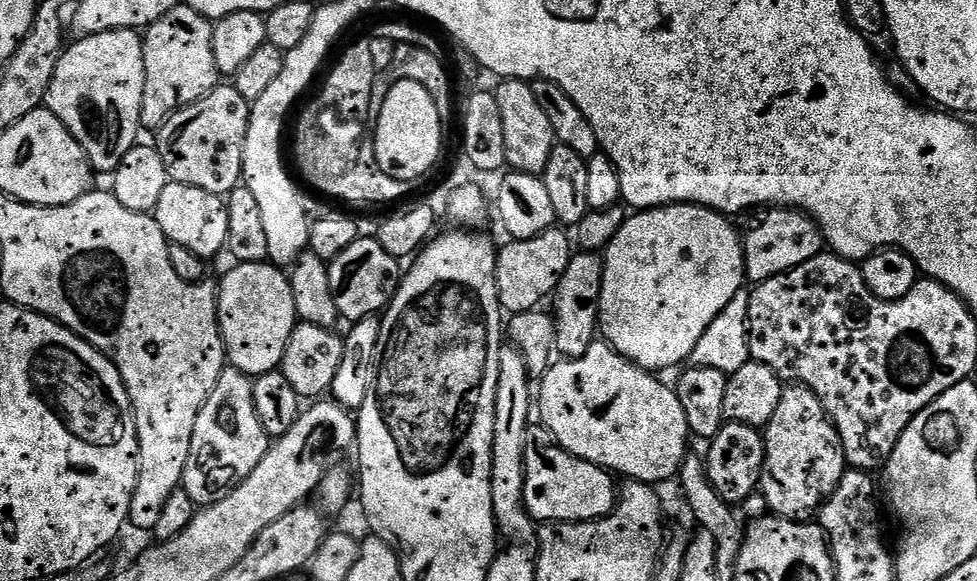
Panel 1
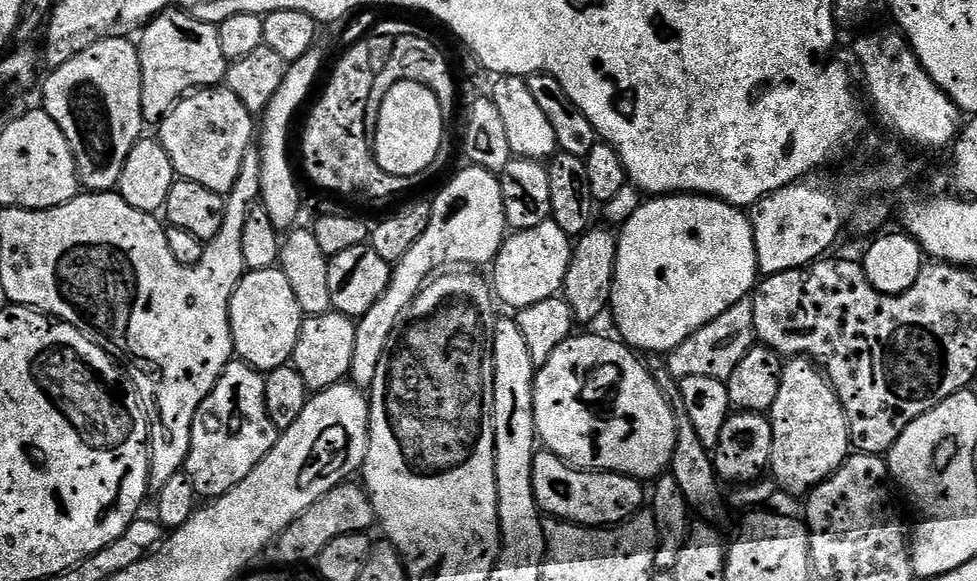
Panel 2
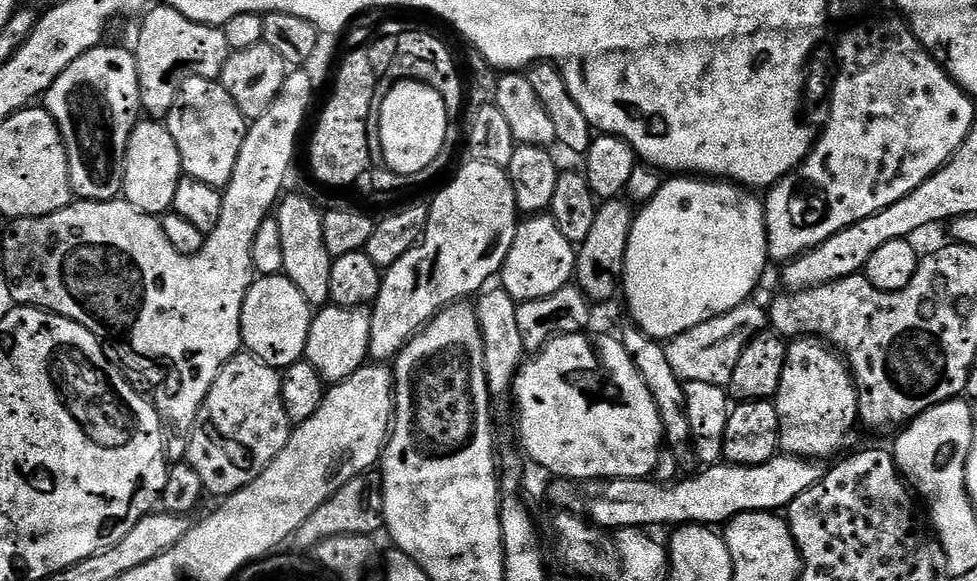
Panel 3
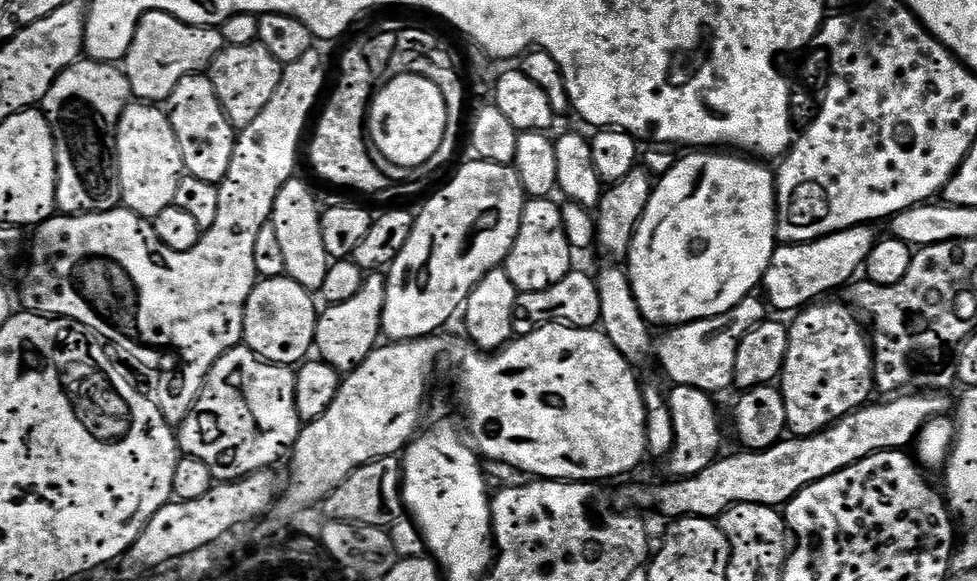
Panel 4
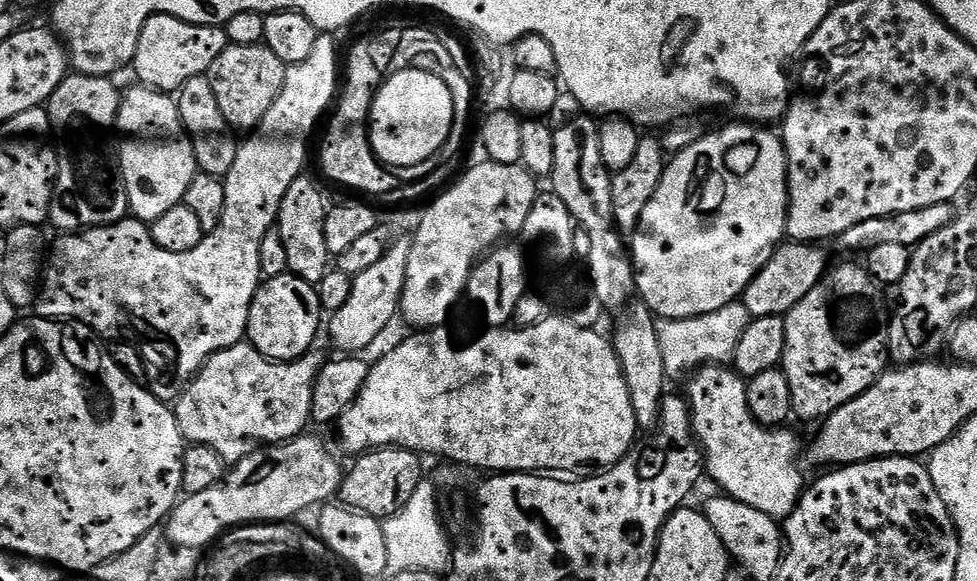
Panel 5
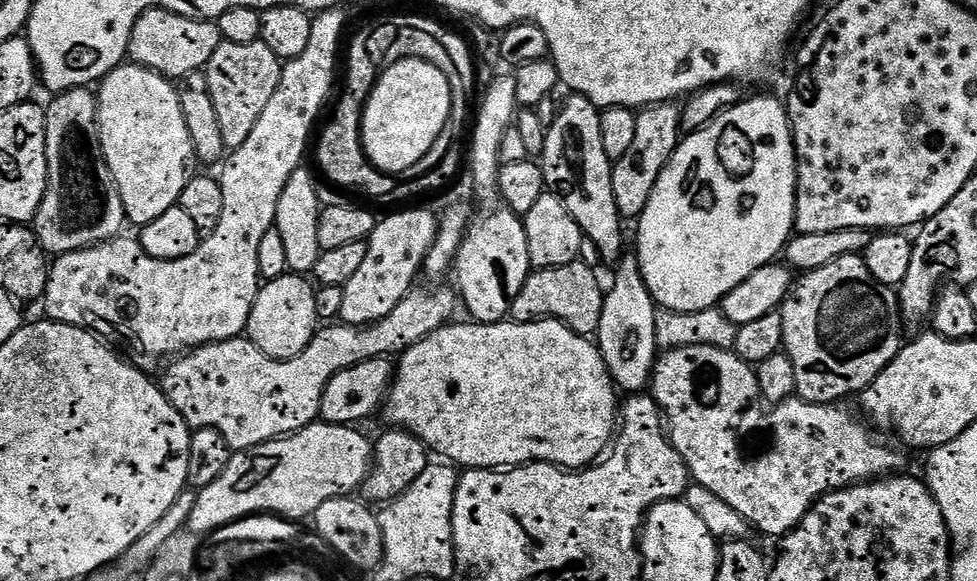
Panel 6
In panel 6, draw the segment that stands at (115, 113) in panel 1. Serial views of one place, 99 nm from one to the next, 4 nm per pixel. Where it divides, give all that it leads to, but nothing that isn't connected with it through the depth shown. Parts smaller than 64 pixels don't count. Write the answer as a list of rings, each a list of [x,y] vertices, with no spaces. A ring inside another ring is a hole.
[[[91,87],[87,88],[69,88],[61,91],[59,94],[53,95],[49,104],[46,104],[44,113],[44,121],[46,122],[46,158],[48,159],[48,185],[46,186],[46,194],[40,203],[40,209],[36,212],[34,227],[36,229],[36,237],[40,240],[45,252],[55,254],[56,256],[64,256],[68,252],[77,252],[83,248],[90,248],[93,244],[102,244],[105,240],[114,240],[121,235],[120,232],[126,228],[126,217],[124,207],[122,206],[122,194],[118,194],[118,186],[114,182],[114,174],[110,174],[110,166],[104,157],[104,151],[100,145],[100,128],[96,124],[96,97],[97,93]]]

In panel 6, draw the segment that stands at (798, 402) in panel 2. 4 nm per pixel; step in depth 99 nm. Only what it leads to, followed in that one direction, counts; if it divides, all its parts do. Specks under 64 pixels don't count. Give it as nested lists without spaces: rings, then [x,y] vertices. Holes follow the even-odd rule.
[[[863,255],[838,258],[834,262],[830,262],[830,266],[822,266],[822,270],[803,273],[793,283],[791,292],[789,292],[783,304],[780,305],[778,311],[782,318],[782,334],[784,335],[783,351],[787,352],[788,357],[794,362],[796,396],[811,404],[836,404],[837,402],[844,402],[847,396],[852,396],[855,392],[856,395],[863,393],[864,389],[869,388],[874,382],[874,378],[878,378],[878,374],[882,374],[882,370],[886,370],[886,366],[890,366],[890,362],[900,353],[902,347],[900,335],[903,334],[905,325],[902,323],[897,289],[878,282],[878,278],[874,278],[870,274]]]

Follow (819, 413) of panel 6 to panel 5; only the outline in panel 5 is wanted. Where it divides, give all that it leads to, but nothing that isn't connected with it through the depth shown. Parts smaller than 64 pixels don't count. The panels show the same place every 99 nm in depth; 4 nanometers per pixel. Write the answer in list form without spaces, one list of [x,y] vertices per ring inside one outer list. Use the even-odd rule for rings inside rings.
[[[709,364],[707,368],[697,368],[691,373],[686,391],[688,408],[692,412],[692,433],[696,435],[696,443],[704,453],[707,475],[717,484],[721,493],[727,494],[738,502],[746,502],[746,506],[754,506],[754,510],[762,510],[762,514],[777,518],[786,518],[796,508],[806,487],[804,472],[800,469],[802,460],[802,444],[791,432],[791,427],[767,428],[762,426],[750,414],[750,406],[746,402],[748,389],[745,377],[740,376],[728,366]]]

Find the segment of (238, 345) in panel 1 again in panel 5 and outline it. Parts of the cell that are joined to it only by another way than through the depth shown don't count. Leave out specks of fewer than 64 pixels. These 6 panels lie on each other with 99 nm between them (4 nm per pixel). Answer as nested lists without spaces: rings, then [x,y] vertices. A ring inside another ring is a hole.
[[[291,274],[270,278],[264,280],[254,294],[246,336],[252,347],[259,350],[267,360],[299,360],[301,356],[313,351],[312,343],[316,335],[322,332],[320,316],[322,309],[315,284]]]

